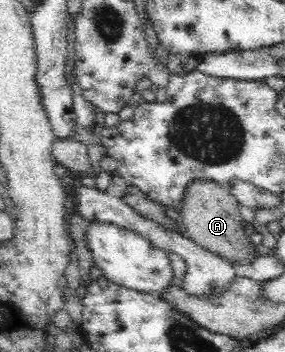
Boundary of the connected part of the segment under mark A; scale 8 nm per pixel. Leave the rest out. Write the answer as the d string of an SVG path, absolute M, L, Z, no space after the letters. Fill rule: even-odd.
M195 179L185 187L179 212L180 223L185 226L195 244L226 261L250 259L255 255L255 249L250 237L243 234L238 205L227 186L209 179Z

